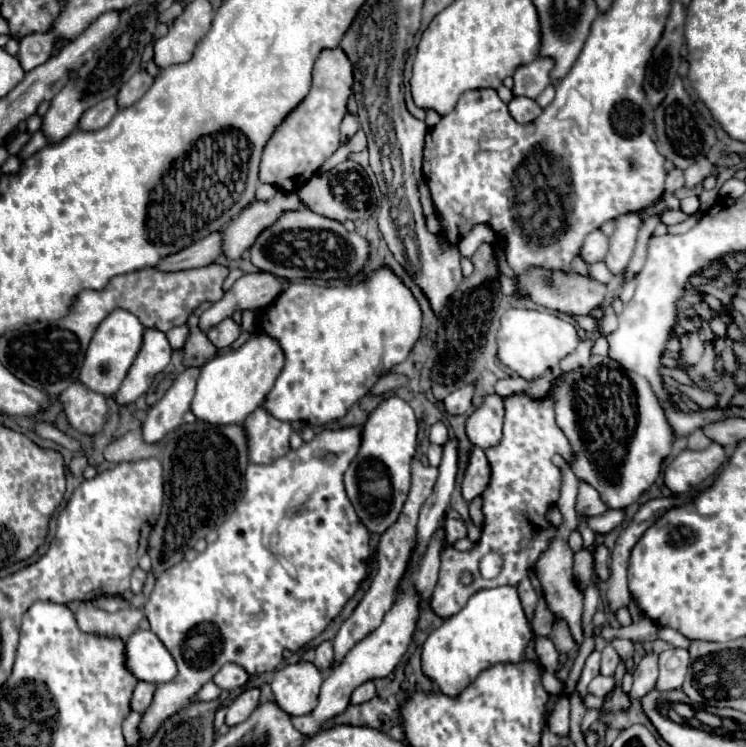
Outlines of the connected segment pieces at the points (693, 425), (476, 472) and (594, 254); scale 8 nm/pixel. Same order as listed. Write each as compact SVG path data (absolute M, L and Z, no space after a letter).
M665 412L665 414L675 432L675 438L689 436L693 430L703 428L705 424L711 422L711 418L707 418L707 414L679 414L679 412Z
M473 448L469 466L463 478L463 498L471 502L475 496L481 496L483 490L489 486L491 480L491 466L481 448Z
M601 230L591 232L591 234L585 238L579 256L581 256L587 264L591 264L591 262L603 260L605 254L607 254L607 236L605 236Z

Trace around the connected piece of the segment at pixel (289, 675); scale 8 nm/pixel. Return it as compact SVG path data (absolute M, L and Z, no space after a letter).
M299 660L275 672L271 690L277 706L289 716L309 714L317 706L323 676L313 662Z

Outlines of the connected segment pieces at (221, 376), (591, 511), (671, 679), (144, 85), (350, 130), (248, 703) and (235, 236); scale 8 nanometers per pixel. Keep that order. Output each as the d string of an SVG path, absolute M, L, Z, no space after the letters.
M253 332L243 346L225 350L203 366L191 404L193 414L211 424L241 424L247 414L263 404L275 378L283 370L283 364L285 356L279 342L263 332Z
M579 482L579 494L575 502L575 510L579 516L601 516L605 514L607 506L599 498L599 492L591 488L587 482Z
M669 648L659 654L659 680L657 690L677 690L681 688L689 668L689 652L685 648Z
M137 70L129 82L125 82L119 90L119 108L127 108L131 104L135 104L153 84L153 76L147 70Z
M347 112L345 118L343 118L343 122L341 122L341 140L351 138L359 128L361 128L361 124L359 124L357 116L351 114L351 112Z
M247 688L243 694L239 694L225 714L225 724L235 726L251 716L251 712L259 706L259 688Z
M277 192L275 198L267 202L251 202L223 232L223 242L221 242L221 254L227 260L237 260L241 254L255 242L259 236L259 230L265 230L283 214L283 210L299 210L303 206L301 198L293 194L283 194Z

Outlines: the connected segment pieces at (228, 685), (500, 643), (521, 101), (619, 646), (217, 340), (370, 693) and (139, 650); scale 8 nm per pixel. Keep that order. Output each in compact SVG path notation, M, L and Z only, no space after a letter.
M227 662L213 678L213 682L223 688L223 690L233 690L233 688L239 688L239 686L245 686L249 674L239 666L239 664L233 664L233 662Z
M513 586L479 590L469 598L463 610L445 618L443 624L429 634L423 644L421 666L443 694L455 696L493 664L521 662L531 638L533 630Z
M521 96L509 102L509 112L519 124L527 124L527 122L533 122L543 112L543 108L535 100Z
M615 638L615 640L611 640L611 646L617 650L617 654L619 654L619 658L623 662L635 654L635 646L633 646L631 640L619 640L619 638Z
M227 318L219 326L211 328L207 336L217 346L217 350L225 350L239 338L239 334L241 334L241 328L231 318Z
M369 680L365 684L361 684L353 694L351 694L351 704L363 704L369 702L375 696L375 684Z
M137 630L127 638L127 666L143 682L165 684L177 676L177 664L151 630Z

